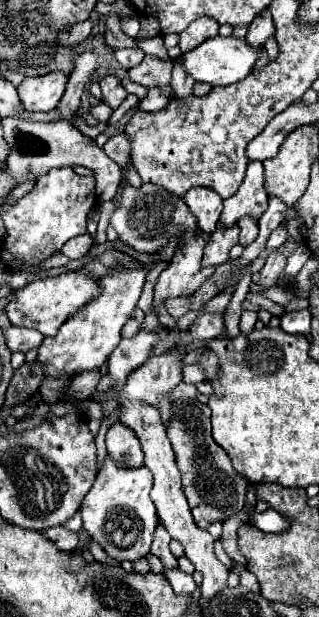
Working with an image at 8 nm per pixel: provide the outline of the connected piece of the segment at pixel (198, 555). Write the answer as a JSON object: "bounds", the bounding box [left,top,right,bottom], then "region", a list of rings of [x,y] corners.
{"bounds":[119,401,227,599],"region":[[[125,401],[121,407],[123,407],[123,413],[121,413],[119,421],[125,423],[129,429],[133,429],[137,433],[137,437],[139,437],[139,441],[143,445],[145,465],[151,469],[151,473],[155,477],[155,483],[153,483],[153,489],[151,489],[151,499],[153,499],[153,503],[157,507],[157,515],[163,521],[163,525],[169,531],[169,535],[183,545],[185,557],[195,565],[197,571],[203,573],[201,591],[203,591],[205,599],[211,599],[217,591],[221,591],[227,585],[227,567],[213,553],[215,539],[207,531],[199,529],[195,525],[195,521],[193,521],[193,515],[189,511],[189,503],[187,503],[185,493],[181,489],[181,473],[179,473],[177,463],[175,463],[175,453],[173,453],[171,443],[169,443],[169,439],[165,435],[165,427],[161,423],[159,411],[155,411],[155,407],[145,405],[141,401]]]}

